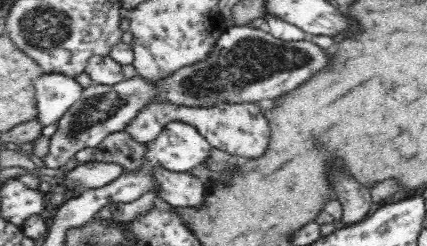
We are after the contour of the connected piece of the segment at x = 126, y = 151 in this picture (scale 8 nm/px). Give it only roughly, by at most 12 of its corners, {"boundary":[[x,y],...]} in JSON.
{"boundary":[[125,130],[72,159],[118,163],[129,173],[141,167],[147,144]]}

